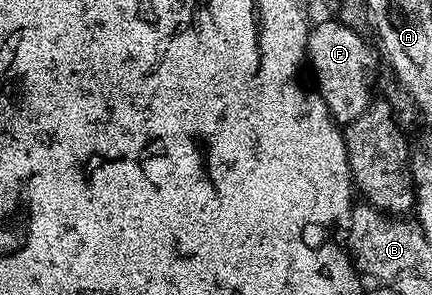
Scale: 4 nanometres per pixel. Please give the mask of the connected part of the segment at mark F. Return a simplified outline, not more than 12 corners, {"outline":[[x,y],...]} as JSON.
{"outline":[[342,20],[307,34],[306,64],[346,127],[371,105],[381,57]]}

